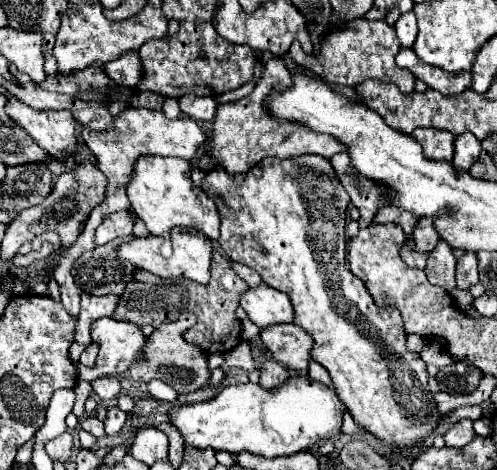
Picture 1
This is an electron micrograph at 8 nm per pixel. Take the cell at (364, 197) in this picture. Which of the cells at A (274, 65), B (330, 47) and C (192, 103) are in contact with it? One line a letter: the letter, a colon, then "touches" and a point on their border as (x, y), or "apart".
A: touches (337, 153)
B: apart
C: apart

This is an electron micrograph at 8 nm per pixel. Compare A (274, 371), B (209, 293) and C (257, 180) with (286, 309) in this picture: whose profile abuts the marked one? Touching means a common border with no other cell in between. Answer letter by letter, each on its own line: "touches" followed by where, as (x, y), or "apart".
A: apart
B: touches (242, 295)
C: touches (287, 297)

